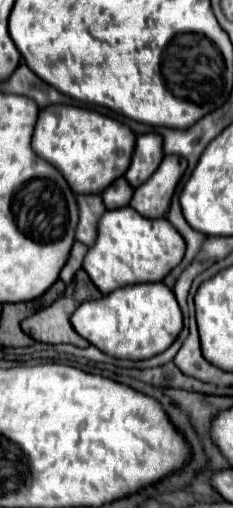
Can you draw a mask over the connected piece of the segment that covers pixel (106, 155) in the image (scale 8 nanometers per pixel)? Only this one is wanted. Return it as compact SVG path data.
M54 104L52 108L40 108L38 122L32 136L32 150L60 170L68 180L74 194L100 194L112 180L124 176L136 136L132 130L108 116L102 116L88 108Z

